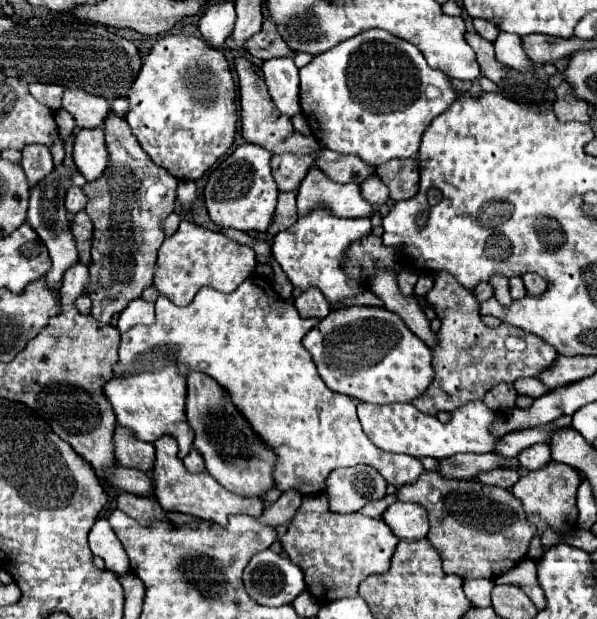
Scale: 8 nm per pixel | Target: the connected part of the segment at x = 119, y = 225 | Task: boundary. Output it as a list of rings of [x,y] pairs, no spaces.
[[[110,112],[104,120],[104,134],[106,142],[110,142],[112,162],[102,174],[102,192],[98,184],[88,182],[84,186],[84,194],[88,196],[86,214],[94,222],[92,262],[88,266],[90,284],[86,286],[86,294],[92,300],[92,318],[110,324],[114,314],[120,314],[132,300],[142,296],[144,288],[152,286],[156,252],[164,242],[162,222],[176,208],[178,180],[150,160],[122,116]]]

